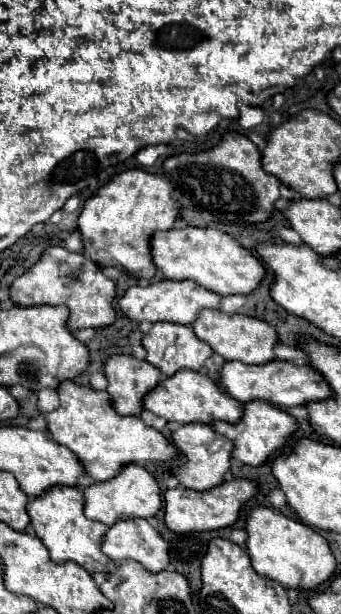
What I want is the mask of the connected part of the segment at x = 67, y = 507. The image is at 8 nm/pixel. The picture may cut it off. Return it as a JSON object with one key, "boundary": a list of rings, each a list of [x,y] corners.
{"boundary":[[[53,486],[43,496],[33,498],[27,506],[27,512],[31,516],[31,526],[37,538],[45,544],[53,562],[57,564],[77,562],[87,572],[107,572],[111,560],[101,552],[101,544],[103,544],[107,526],[85,518],[83,504],[85,504],[85,498],[81,490],[71,488],[71,486],[65,486],[65,488]]]}

